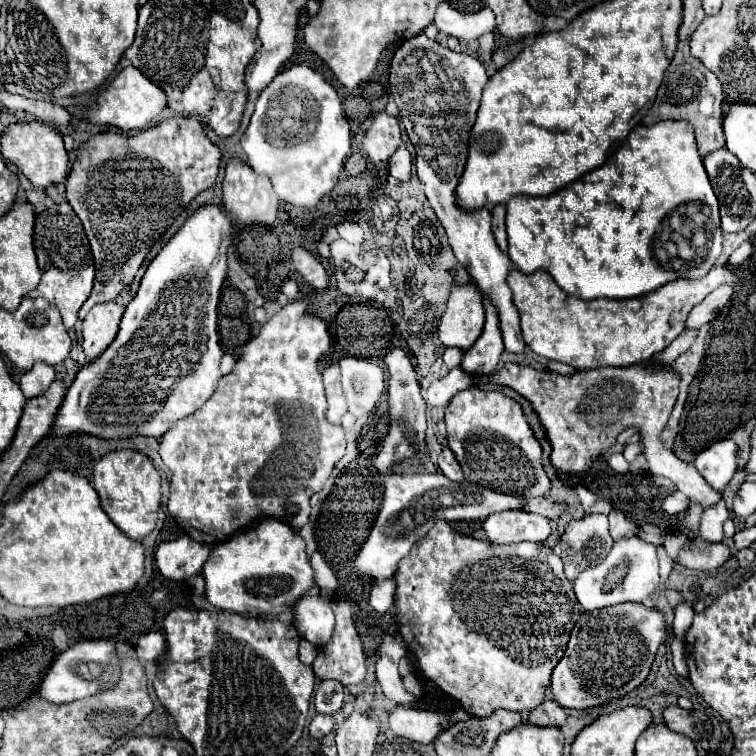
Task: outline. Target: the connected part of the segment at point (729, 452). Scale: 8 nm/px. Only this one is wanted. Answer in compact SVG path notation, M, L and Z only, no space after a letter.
M719 440L705 448L695 458L695 468L715 490L723 490L737 472L737 444L733 440Z

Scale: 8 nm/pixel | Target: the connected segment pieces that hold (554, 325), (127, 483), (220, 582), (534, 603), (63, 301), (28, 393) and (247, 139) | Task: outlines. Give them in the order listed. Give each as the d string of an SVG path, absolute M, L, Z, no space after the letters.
M713 266L711 272L701 280L675 280L655 292L629 300L599 298L583 302L581 310L581 300L563 294L563 290L545 270L537 270L531 276L525 276L519 270L511 270L507 276L507 284L513 292L513 304L521 316L525 344L535 354L569 364L577 370L591 370L601 366L633 366L647 362L653 354L667 348L683 332L687 314L707 294L711 294L721 284L737 286L741 282L741 274L725 266Z
M115 450L105 454L93 468L93 486L99 494L101 508L125 536L141 540L153 532L161 508L161 476L147 454L137 450Z
M265 518L225 542L213 546L201 570L207 600L225 612L277 618L315 586L315 572L305 552L305 540L285 522Z
M447 522L435 524L429 534L415 544L411 554L401 560L397 568L397 592L395 592L395 606L397 606L397 622L399 622L399 632L409 644L409 650L415 654L417 664L421 672L435 682L443 692L453 696L455 700L463 702L463 710L473 714L473 716L491 716L495 710L511 710L511 712L521 712L521 710L533 710L543 702L543 694L549 686L549 676L557 662L563 658L569 632L577 618L581 616L581 606L573 594L573 584L565 578L563 574L563 562L557 558L549 546L545 544L531 544L531 542L521 542L521 544L511 544L511 546L495 546L489 542L473 540L469 536L457 534Z
M67 202L53 204L51 208L45 208L41 214L35 216L33 244L43 276L39 286L29 292L29 298L45 298L47 302L55 304L61 312L65 328L73 328L77 322L79 308L91 294L95 266L83 224L73 214L73 208Z
M37 362L29 372L23 374L21 378L21 390L25 394L25 398L37 398L41 394L47 392L47 388L53 384L55 380L55 370L53 366L45 364L45 362Z
M297 64L277 74L259 94L241 146L249 166L271 180L283 202L315 208L335 188L341 166L351 154L351 128L337 90L307 64Z

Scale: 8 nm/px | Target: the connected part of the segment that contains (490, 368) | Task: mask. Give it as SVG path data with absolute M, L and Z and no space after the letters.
M485 300L485 314L487 314L487 320L485 320L483 334L465 352L463 362L461 362L461 370L465 370L469 376L477 376L477 378L493 374L499 364L499 358L503 354L503 340L501 340L501 332L499 332L497 314L489 300Z

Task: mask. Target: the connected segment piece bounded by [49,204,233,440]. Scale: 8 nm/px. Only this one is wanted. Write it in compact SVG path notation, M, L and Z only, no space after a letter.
M207 204L199 208L163 246L149 264L135 298L127 304L111 346L77 372L55 414L55 422L49 432L51 438L91 434L103 440L135 436L151 436L159 440L177 420L193 414L211 398L223 376L219 370L223 348L217 330L217 304L227 276L227 248L233 240L231 234L233 224L229 214L215 204Z

